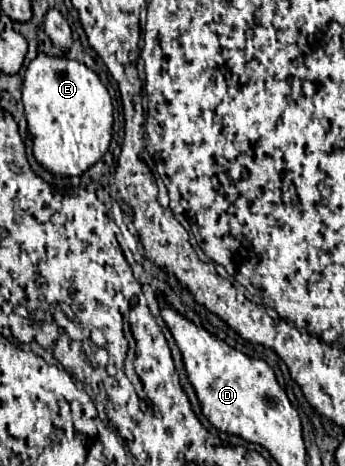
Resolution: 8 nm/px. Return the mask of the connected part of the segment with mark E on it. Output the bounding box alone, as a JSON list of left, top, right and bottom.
[22,53,112,177]

